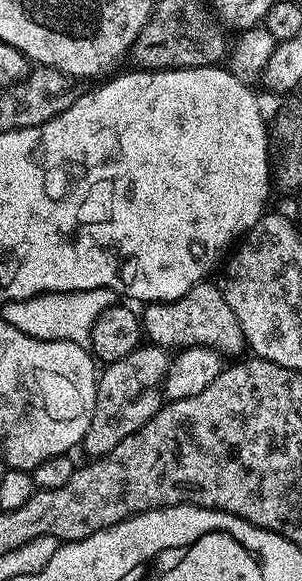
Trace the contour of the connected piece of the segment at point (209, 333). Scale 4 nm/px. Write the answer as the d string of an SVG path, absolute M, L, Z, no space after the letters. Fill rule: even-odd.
M209 281L196 283L187 294L170 303L144 304L140 317L144 338L155 347L184 349L196 345L226 353L244 342L231 305L227 305L220 286L212 287Z

